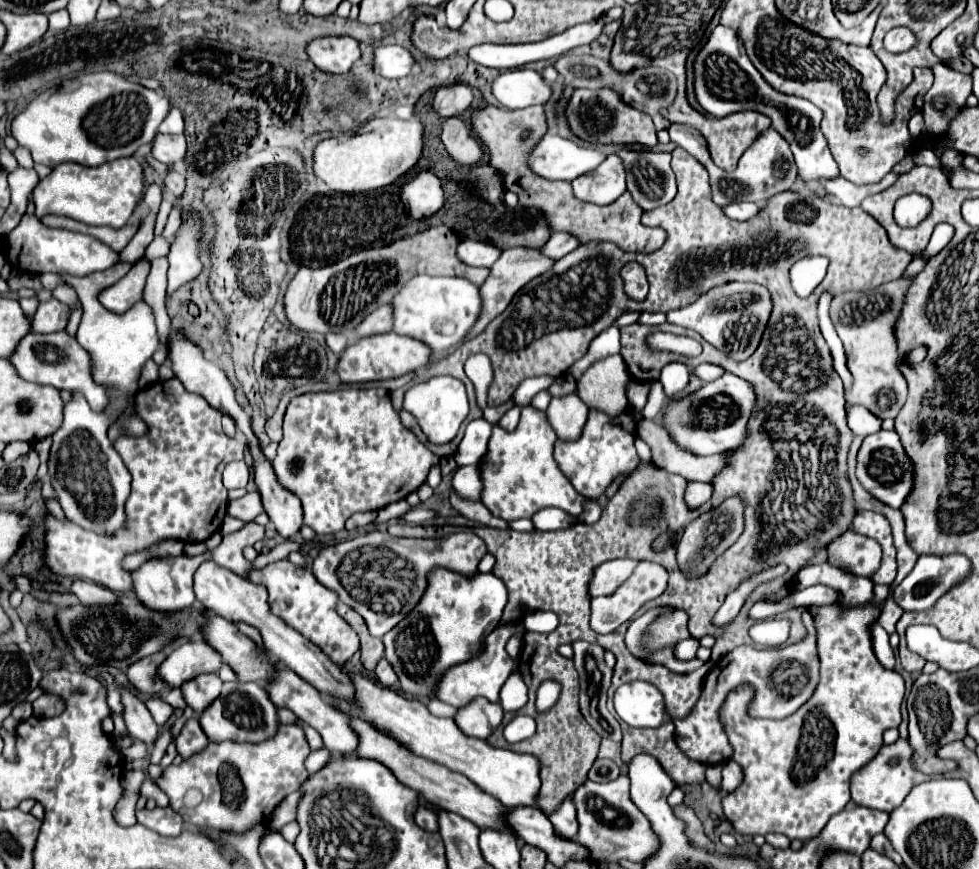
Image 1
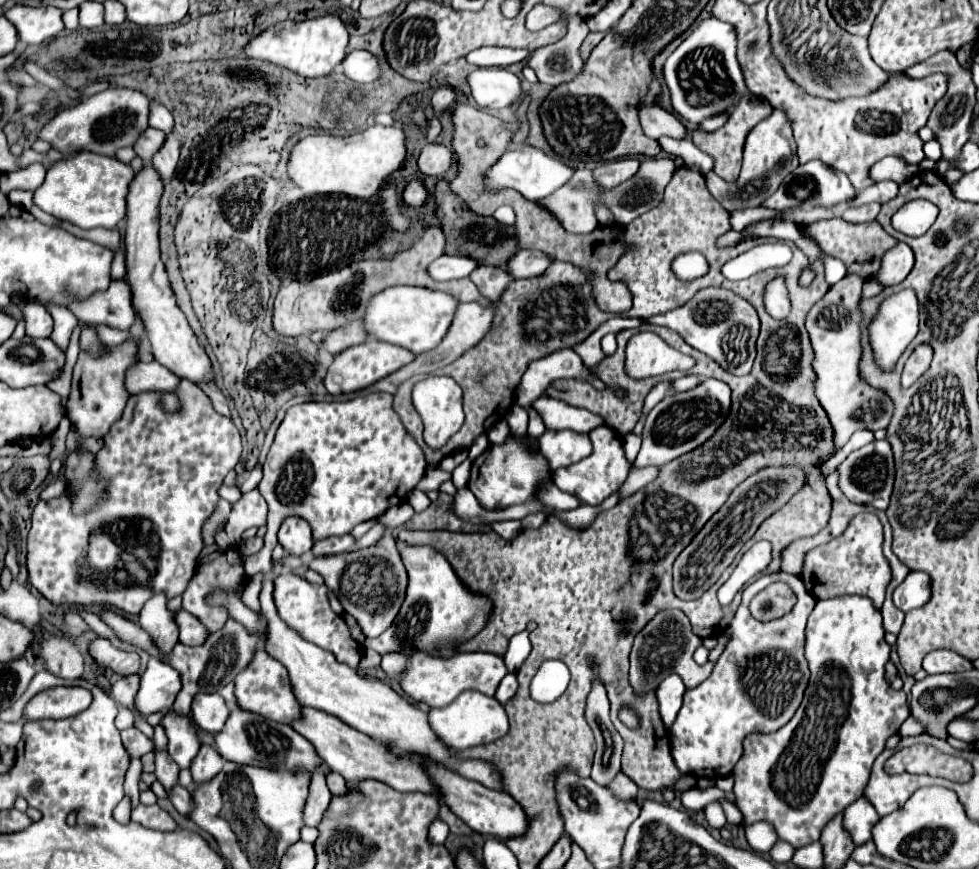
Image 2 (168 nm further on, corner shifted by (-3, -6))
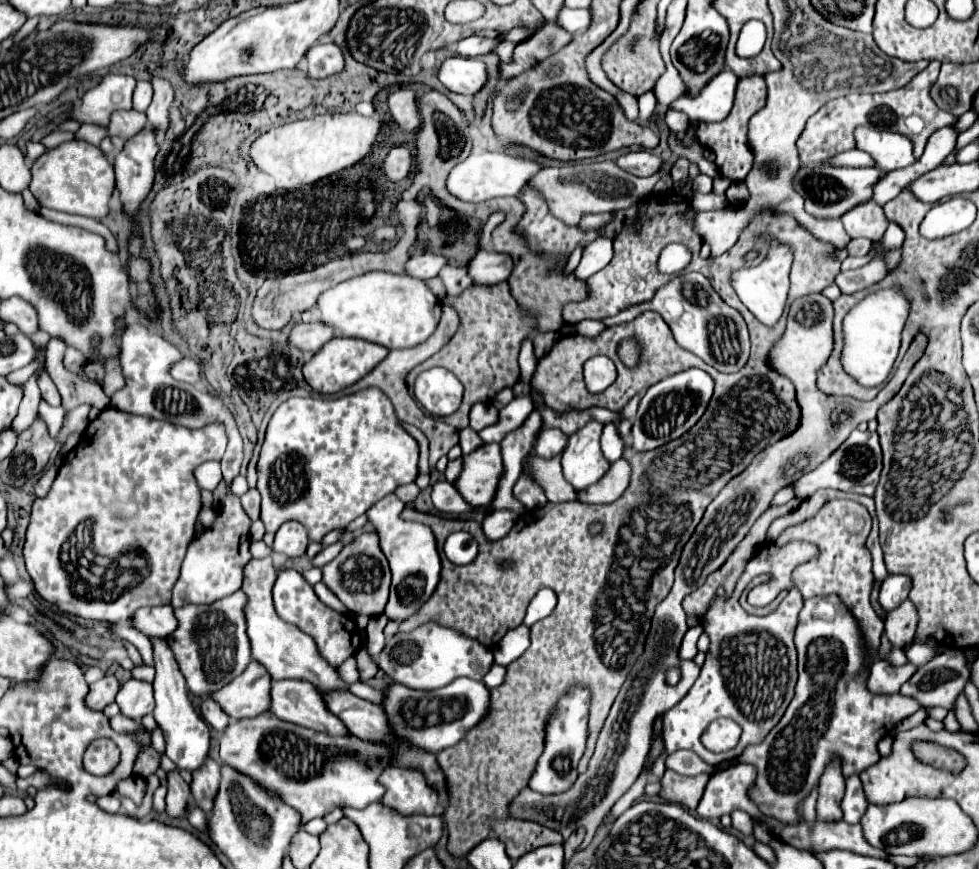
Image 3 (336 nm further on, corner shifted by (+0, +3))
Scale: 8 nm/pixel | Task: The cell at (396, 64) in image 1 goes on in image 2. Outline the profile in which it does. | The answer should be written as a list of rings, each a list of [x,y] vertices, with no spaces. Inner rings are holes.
[[[349,51],[339,67],[343,75],[355,83],[371,83],[379,77],[377,59],[367,51]]]

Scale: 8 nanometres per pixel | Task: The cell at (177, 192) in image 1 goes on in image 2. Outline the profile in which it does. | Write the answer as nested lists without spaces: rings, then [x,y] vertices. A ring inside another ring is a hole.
[[[173,129],[173,131],[169,131],[165,135],[163,145],[159,147],[159,151],[151,159],[153,167],[161,173],[163,179],[171,179],[173,177],[173,171],[175,171],[177,159],[179,159],[179,145],[181,145],[179,143],[179,137],[177,137],[177,133]]]

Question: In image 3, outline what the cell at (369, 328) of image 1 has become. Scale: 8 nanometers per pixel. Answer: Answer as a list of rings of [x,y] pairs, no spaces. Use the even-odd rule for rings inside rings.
[[[314,320],[310,324],[296,324],[290,334],[290,344],[300,350],[318,352],[332,338],[334,338],[334,332],[330,330],[330,326],[322,326],[322,322]]]

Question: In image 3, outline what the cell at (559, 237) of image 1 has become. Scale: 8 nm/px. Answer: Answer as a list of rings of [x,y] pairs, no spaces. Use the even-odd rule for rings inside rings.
[[[480,250],[472,258],[468,266],[468,274],[474,278],[476,284],[498,284],[510,276],[510,270],[514,268],[512,264],[514,262],[510,262],[510,254]]]

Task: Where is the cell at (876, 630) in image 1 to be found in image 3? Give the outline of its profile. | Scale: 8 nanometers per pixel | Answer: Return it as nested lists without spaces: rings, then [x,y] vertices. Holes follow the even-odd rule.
[[[876,660],[870,668],[868,688],[876,694],[894,694],[914,672],[916,672],[916,668],[912,664],[892,666],[886,660]]]

